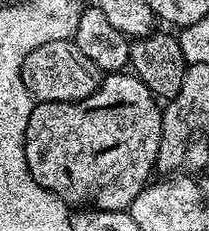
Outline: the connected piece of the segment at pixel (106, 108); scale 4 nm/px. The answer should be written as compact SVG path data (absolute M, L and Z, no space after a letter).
M110 72L101 86L79 102L39 102L28 116L24 140L26 167L36 184L75 207L126 210L151 181L162 148L162 110L154 93L130 72Z

